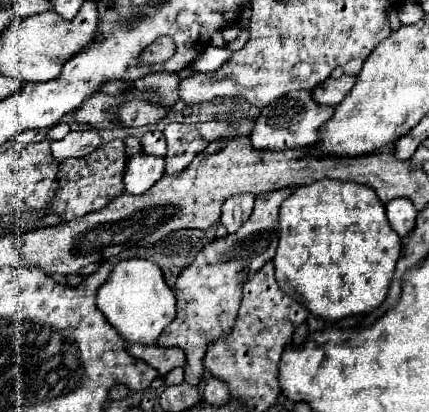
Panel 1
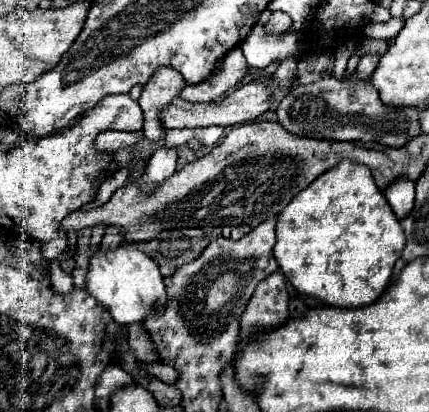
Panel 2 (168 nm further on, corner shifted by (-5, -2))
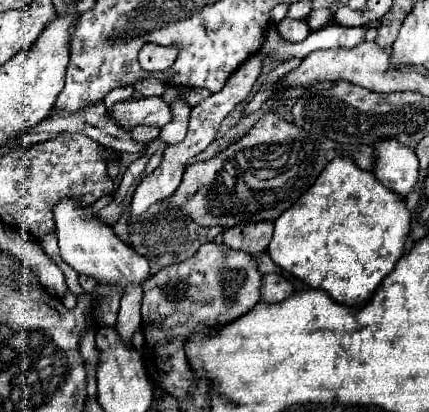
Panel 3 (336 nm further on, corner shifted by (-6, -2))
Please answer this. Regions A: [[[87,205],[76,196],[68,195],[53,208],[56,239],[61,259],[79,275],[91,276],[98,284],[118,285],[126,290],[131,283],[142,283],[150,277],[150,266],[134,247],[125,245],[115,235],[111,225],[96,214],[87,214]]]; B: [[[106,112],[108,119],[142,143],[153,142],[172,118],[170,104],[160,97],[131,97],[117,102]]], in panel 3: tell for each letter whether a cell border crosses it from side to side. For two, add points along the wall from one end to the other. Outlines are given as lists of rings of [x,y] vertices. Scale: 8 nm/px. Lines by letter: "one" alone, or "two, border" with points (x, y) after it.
A: one
B: two, border (161, 127), (159, 125), (142, 124), (136, 126), (130, 133)

